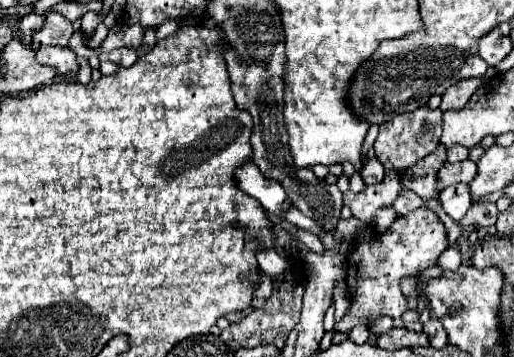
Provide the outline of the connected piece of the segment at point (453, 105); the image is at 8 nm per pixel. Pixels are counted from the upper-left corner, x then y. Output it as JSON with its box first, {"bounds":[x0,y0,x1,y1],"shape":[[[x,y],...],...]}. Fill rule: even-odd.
{"bounds":[439,79,481,113],"shape":[[[469,79],[469,81],[461,81],[461,83],[449,87],[445,91],[445,95],[443,95],[443,101],[441,101],[441,107],[439,109],[443,113],[445,111],[451,111],[451,109],[461,111],[467,105],[469,97],[479,89],[479,85],[481,85],[481,79]]]}

